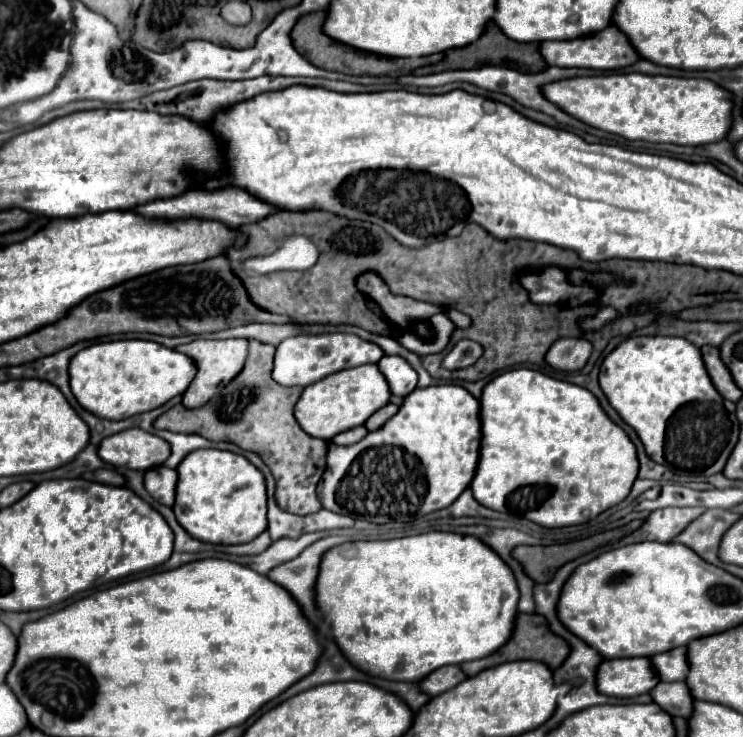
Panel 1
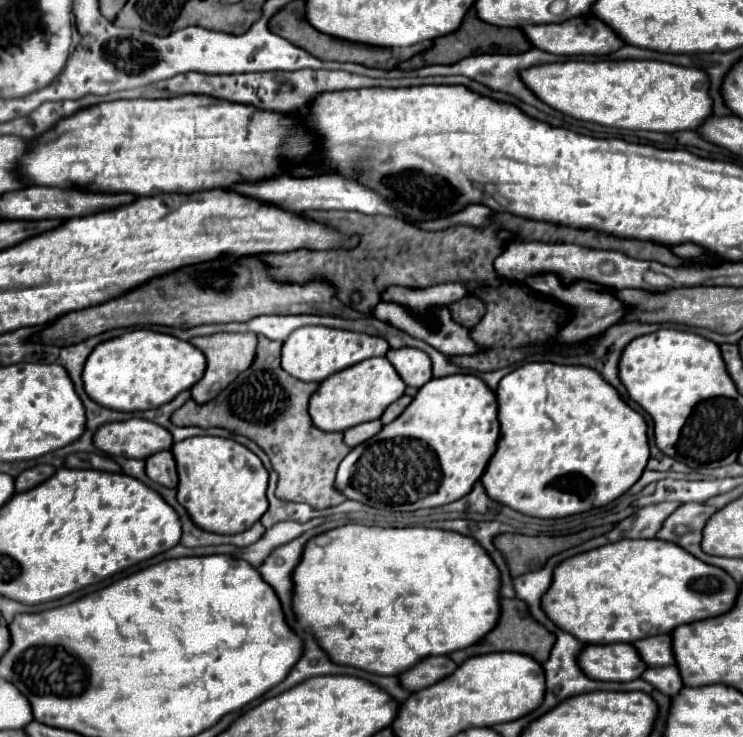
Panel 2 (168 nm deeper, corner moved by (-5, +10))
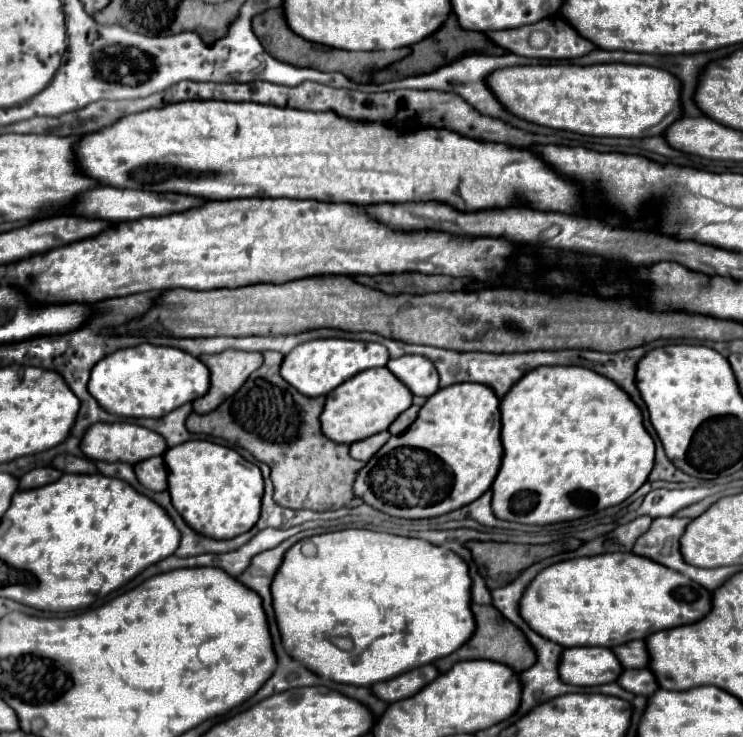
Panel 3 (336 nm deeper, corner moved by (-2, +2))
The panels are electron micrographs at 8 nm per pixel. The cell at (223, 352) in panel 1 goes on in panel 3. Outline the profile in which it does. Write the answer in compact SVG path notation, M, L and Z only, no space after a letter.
M241 350L203 354L201 360L211 372L211 388L207 396L201 396L193 402L193 410L197 414L213 412L225 398L233 396L245 384L251 372L255 372L263 364L263 356L259 352Z

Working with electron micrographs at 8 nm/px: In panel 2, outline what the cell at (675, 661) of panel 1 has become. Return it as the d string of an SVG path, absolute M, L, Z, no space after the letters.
M652 636L646 640L638 640L638 652L642 652L642 660L664 660L664 662L646 662L650 666L672 666L676 664L672 652L672 636Z

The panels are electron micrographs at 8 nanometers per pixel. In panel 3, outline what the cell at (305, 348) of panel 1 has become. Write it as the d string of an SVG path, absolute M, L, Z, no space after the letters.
M319 338L293 348L289 356L285 356L281 364L281 376L295 386L305 396L327 396L331 390L341 386L345 380L353 378L355 374L379 368L389 362L389 352L379 342L355 342L343 338Z

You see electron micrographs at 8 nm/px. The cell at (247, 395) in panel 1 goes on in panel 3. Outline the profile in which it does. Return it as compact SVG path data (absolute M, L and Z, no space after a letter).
M265 352L263 358L263 366L255 370L241 390L227 398L215 412L191 412L187 418L187 430L239 442L239 446L249 450L257 460L269 464L271 482L275 486L273 500L279 506L293 510L311 508L323 512L363 504L363 500L353 494L353 482L365 464L359 464L349 456L347 444L337 444L321 432L319 414L323 412L325 398L307 398L279 376L283 354Z

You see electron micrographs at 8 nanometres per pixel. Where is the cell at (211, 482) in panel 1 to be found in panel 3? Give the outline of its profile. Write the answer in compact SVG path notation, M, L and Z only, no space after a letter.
M189 440L167 448L163 462L167 466L167 492L171 494L171 502L195 532L221 540L235 538L255 526L261 510L263 478L259 468L233 448L209 440Z

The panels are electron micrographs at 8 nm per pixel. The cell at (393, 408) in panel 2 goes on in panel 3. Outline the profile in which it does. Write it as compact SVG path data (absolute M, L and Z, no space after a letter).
M415 398L413 400L413 406L411 408L407 408L393 424L391 424L391 428L389 428L389 432L393 434L393 436L399 436L399 434L403 434L413 422L415 422L415 418L417 418L417 414L419 414L419 410L421 410L421 406L425 404L425 398Z

